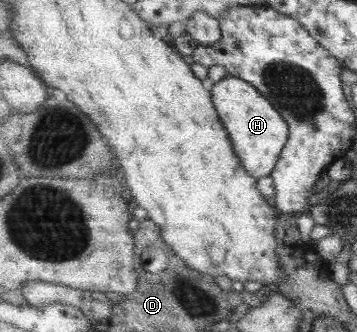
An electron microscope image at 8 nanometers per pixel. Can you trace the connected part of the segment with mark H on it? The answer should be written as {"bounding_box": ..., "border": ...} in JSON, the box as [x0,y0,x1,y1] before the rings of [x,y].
{"bounding_box":[212,75,290,180],"border":[[[228,75],[212,85],[212,99],[224,127],[232,139],[233,148],[252,177],[257,180],[271,176],[280,161],[285,145],[290,139],[290,126],[283,115],[264,94],[239,77]]]}

